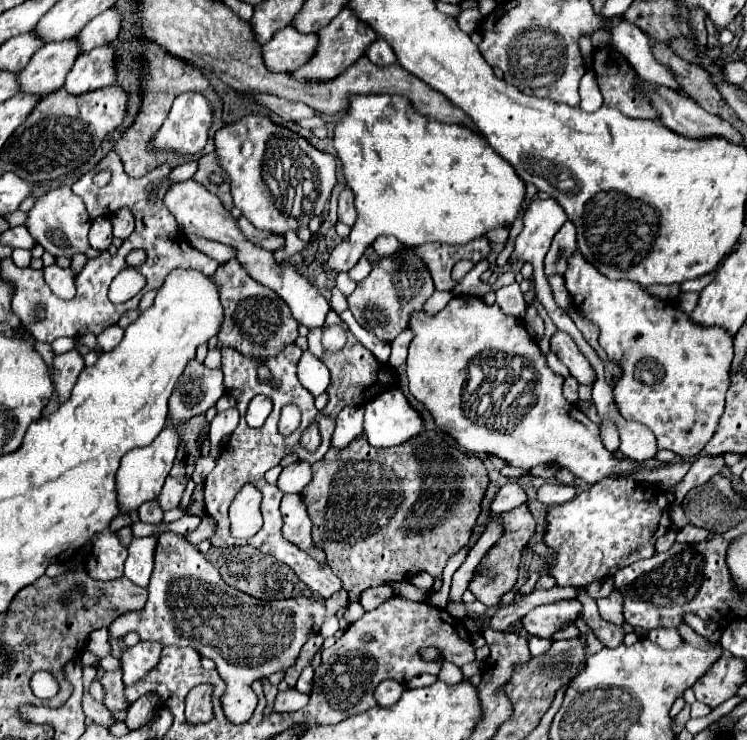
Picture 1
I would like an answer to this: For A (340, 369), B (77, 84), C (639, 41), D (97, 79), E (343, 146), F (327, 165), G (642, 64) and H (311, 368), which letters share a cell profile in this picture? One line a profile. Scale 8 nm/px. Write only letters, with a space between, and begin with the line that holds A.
A
B D
C G
E
F
H

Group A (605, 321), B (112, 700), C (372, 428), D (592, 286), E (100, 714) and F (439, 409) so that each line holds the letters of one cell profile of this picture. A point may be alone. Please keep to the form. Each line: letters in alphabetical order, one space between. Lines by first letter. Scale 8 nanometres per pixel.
A D
B
C
E
F

